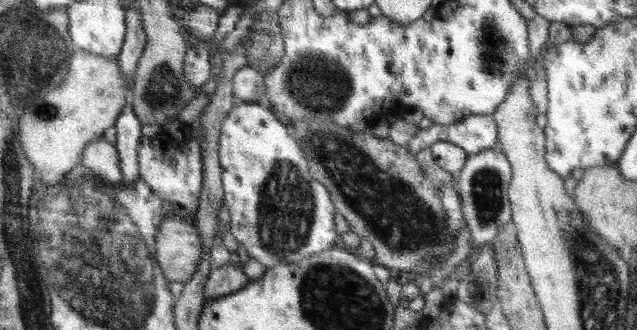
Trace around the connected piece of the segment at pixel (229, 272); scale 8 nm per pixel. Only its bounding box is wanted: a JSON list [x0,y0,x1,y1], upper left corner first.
[204,262,251,305]

